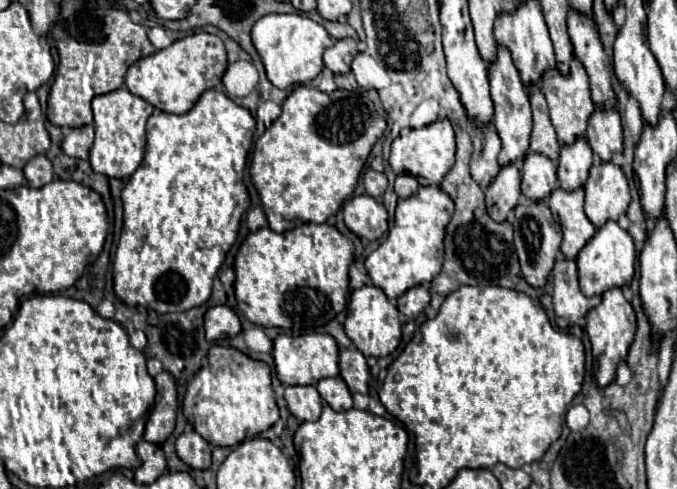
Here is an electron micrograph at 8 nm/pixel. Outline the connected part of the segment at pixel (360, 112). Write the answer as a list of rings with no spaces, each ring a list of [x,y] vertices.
[[[296,86],[282,104],[282,114],[272,126],[256,140],[254,158],[250,166],[252,182],[260,194],[262,208],[274,232],[286,232],[306,222],[322,224],[328,216],[336,214],[344,200],[354,194],[362,166],[376,140],[384,134],[386,120],[378,116],[374,104],[360,92],[336,90],[332,94],[320,92],[310,86]]]

